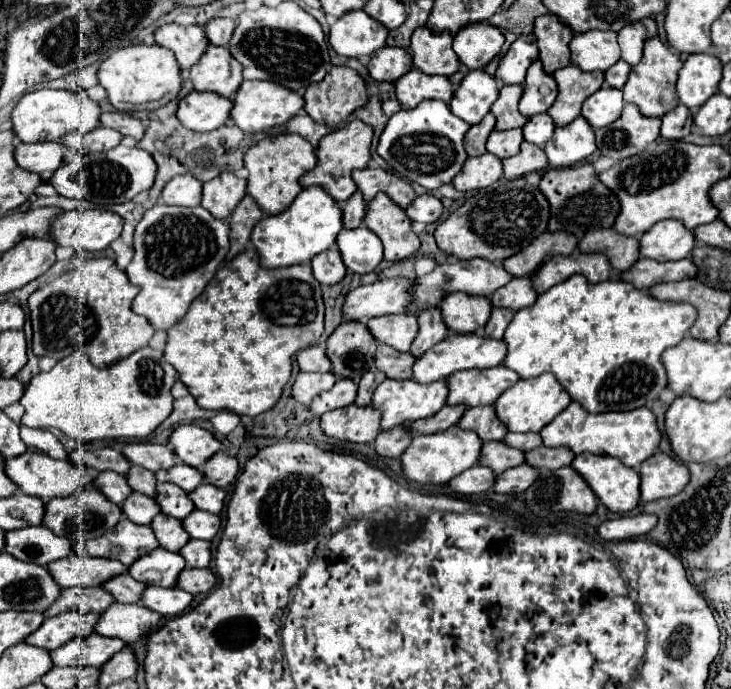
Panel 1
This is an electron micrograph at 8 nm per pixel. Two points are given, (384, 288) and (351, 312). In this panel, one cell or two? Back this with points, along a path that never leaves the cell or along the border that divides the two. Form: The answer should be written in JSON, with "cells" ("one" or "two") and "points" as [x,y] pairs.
{"cells":"one","points":[[368,304]]}

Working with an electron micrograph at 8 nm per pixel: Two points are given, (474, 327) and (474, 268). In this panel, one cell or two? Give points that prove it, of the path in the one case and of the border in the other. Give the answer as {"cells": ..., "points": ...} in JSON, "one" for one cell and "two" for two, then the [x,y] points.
{"cells":"two","points":[[439,307],[440,304],[443,302],[443,299],[447,295],[456,292],[463,292],[470,296],[486,297],[489,299]]}

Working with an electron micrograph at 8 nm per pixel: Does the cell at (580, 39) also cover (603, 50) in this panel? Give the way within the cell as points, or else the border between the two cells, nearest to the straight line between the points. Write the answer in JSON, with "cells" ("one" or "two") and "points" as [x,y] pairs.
{"cells":"one","points":[[597,52]]}

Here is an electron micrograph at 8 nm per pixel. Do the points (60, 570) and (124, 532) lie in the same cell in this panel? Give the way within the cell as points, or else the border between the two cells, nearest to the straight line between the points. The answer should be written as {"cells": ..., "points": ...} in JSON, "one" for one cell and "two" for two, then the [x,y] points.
{"cells":"two","points":[[73,552],[76,553],[76,555],[83,555],[84,557],[102,557],[117,560],[123,563],[123,565],[126,565],[128,568]]}

